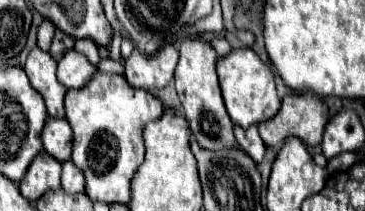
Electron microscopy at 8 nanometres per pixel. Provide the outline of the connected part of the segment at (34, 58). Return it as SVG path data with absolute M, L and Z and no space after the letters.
M35 47L35 49L31 49L23 69L29 77L31 87L37 93L41 93L41 97L45 99L47 113L51 117L63 119L65 117L63 99L65 99L67 89L63 89L63 85L57 81L57 63L49 57L49 53Z

